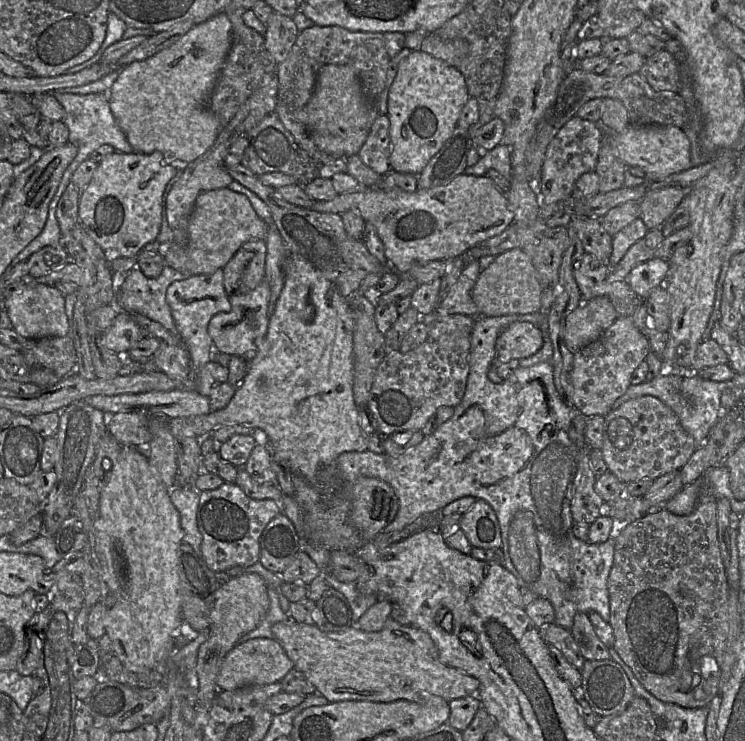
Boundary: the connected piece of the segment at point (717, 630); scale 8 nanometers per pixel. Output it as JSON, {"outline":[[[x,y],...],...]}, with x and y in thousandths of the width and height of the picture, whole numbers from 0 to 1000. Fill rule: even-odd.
{"outline":[[[942,663],[941,671],[926,694],[909,695],[893,686],[886,687],[881,691],[870,692],[846,706],[828,710],[824,726],[824,760],[816,781],[819,808],[817,842],[823,849],[826,860],[823,876],[847,901],[863,927],[882,943],[894,949],[907,950],[917,955],[933,957],[950,953],[965,935],[966,904],[973,881],[976,880],[976,861],[979,854],[979,789],[964,729],[962,673],[957,667],[945,667],[945,663]]]}

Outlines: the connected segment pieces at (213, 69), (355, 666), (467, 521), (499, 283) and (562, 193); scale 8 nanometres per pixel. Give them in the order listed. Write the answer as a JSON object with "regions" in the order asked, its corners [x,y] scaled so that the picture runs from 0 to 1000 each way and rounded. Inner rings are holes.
{"regions":[[[[301,16],[262,34],[239,57],[162,93],[148,126],[148,146],[180,205],[216,205],[226,217],[252,220],[272,209],[297,174],[279,146],[311,57],[311,31]]],[[[525,831],[507,853],[491,853],[475,846],[458,854],[434,853],[423,842],[412,843],[393,837],[365,845],[369,862],[377,869],[397,903],[409,910],[443,949],[462,945],[528,947],[548,945],[564,949],[564,941],[584,938],[601,949],[609,943],[642,937],[644,920],[609,900],[595,896],[588,876],[574,854],[553,843],[540,843]]],[[[647,673],[620,695],[617,714],[634,738],[659,741],[674,738],[672,714],[662,686]]],[[[693,333],[667,344],[663,352],[646,366],[634,393],[642,426],[670,428],[685,424],[711,424],[723,421],[728,390],[711,347]]],[[[768,158],[748,179],[736,197],[728,224],[725,269],[730,277],[760,273],[766,266],[776,240],[797,231],[807,197],[808,173],[803,166]]]]}

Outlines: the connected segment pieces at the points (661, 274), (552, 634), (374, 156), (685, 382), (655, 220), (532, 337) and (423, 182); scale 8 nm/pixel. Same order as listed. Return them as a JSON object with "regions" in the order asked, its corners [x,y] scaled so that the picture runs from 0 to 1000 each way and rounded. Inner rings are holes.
{"regions":[[[[878,347],[850,362],[842,374],[842,381],[866,406],[878,389],[893,382],[898,362],[898,352]]],[[[738,841],[723,846],[723,854],[733,869],[740,869],[750,876],[760,891],[770,900],[780,904],[787,889],[781,884],[765,850],[746,841]]],[[[509,154],[481,206],[486,219],[510,236],[519,235],[525,228],[522,219],[525,208],[522,173],[523,162],[519,154]]],[[[894,498],[874,514],[856,520],[846,518],[842,528],[823,544],[821,552],[859,534],[879,534],[909,560],[917,579],[932,591],[938,603],[949,594],[954,578],[969,561],[968,533],[979,516],[948,513],[941,510],[937,502]]],[[[909,251],[871,256],[859,271],[859,294],[871,310],[887,309],[923,260]]],[[[690,435],[670,453],[666,463],[667,484],[682,489],[717,479],[729,466],[726,445],[713,435]]],[[[613,171],[593,200],[576,216],[561,236],[560,256],[596,250],[623,233],[627,212],[638,196],[628,174]]]]}

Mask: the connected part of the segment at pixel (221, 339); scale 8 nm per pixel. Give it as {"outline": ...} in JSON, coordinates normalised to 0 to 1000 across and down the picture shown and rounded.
{"outline":[[[357,378],[340,391],[310,398],[311,418],[306,422],[293,422],[279,439],[279,451],[286,459],[290,475],[328,482],[334,490],[345,474],[342,457],[354,455],[360,445],[362,399],[364,391]]]}

